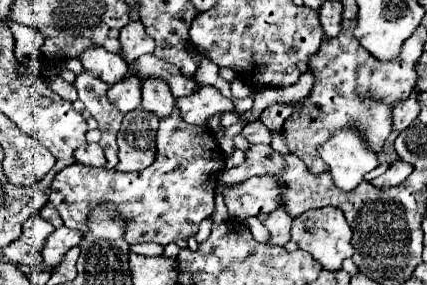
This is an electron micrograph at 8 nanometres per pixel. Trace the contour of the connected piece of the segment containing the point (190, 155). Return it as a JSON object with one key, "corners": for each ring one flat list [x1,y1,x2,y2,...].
{"corners":[[175,107,171,111,171,115,163,117,159,123,157,159,151,167,137,171,137,173,123,173,117,169,107,171,107,169,93,169,93,167,73,163,73,165,65,167,61,173,57,173,57,177,53,179,49,203,59,211,61,219,67,227,79,229,79,231,85,231,87,215,89,215,91,207,97,207,101,203,113,203,125,219,125,225,127,225,125,239,129,245,147,243,147,241,153,241,159,245,169,245,177,239,189,239,189,235,197,233,199,223,213,215,215,185,217,185,223,169,225,169,225,159,223,159,223,151,217,145,215,137,203,127,191,127,189,123,185,123,179,115,179,109]]}

